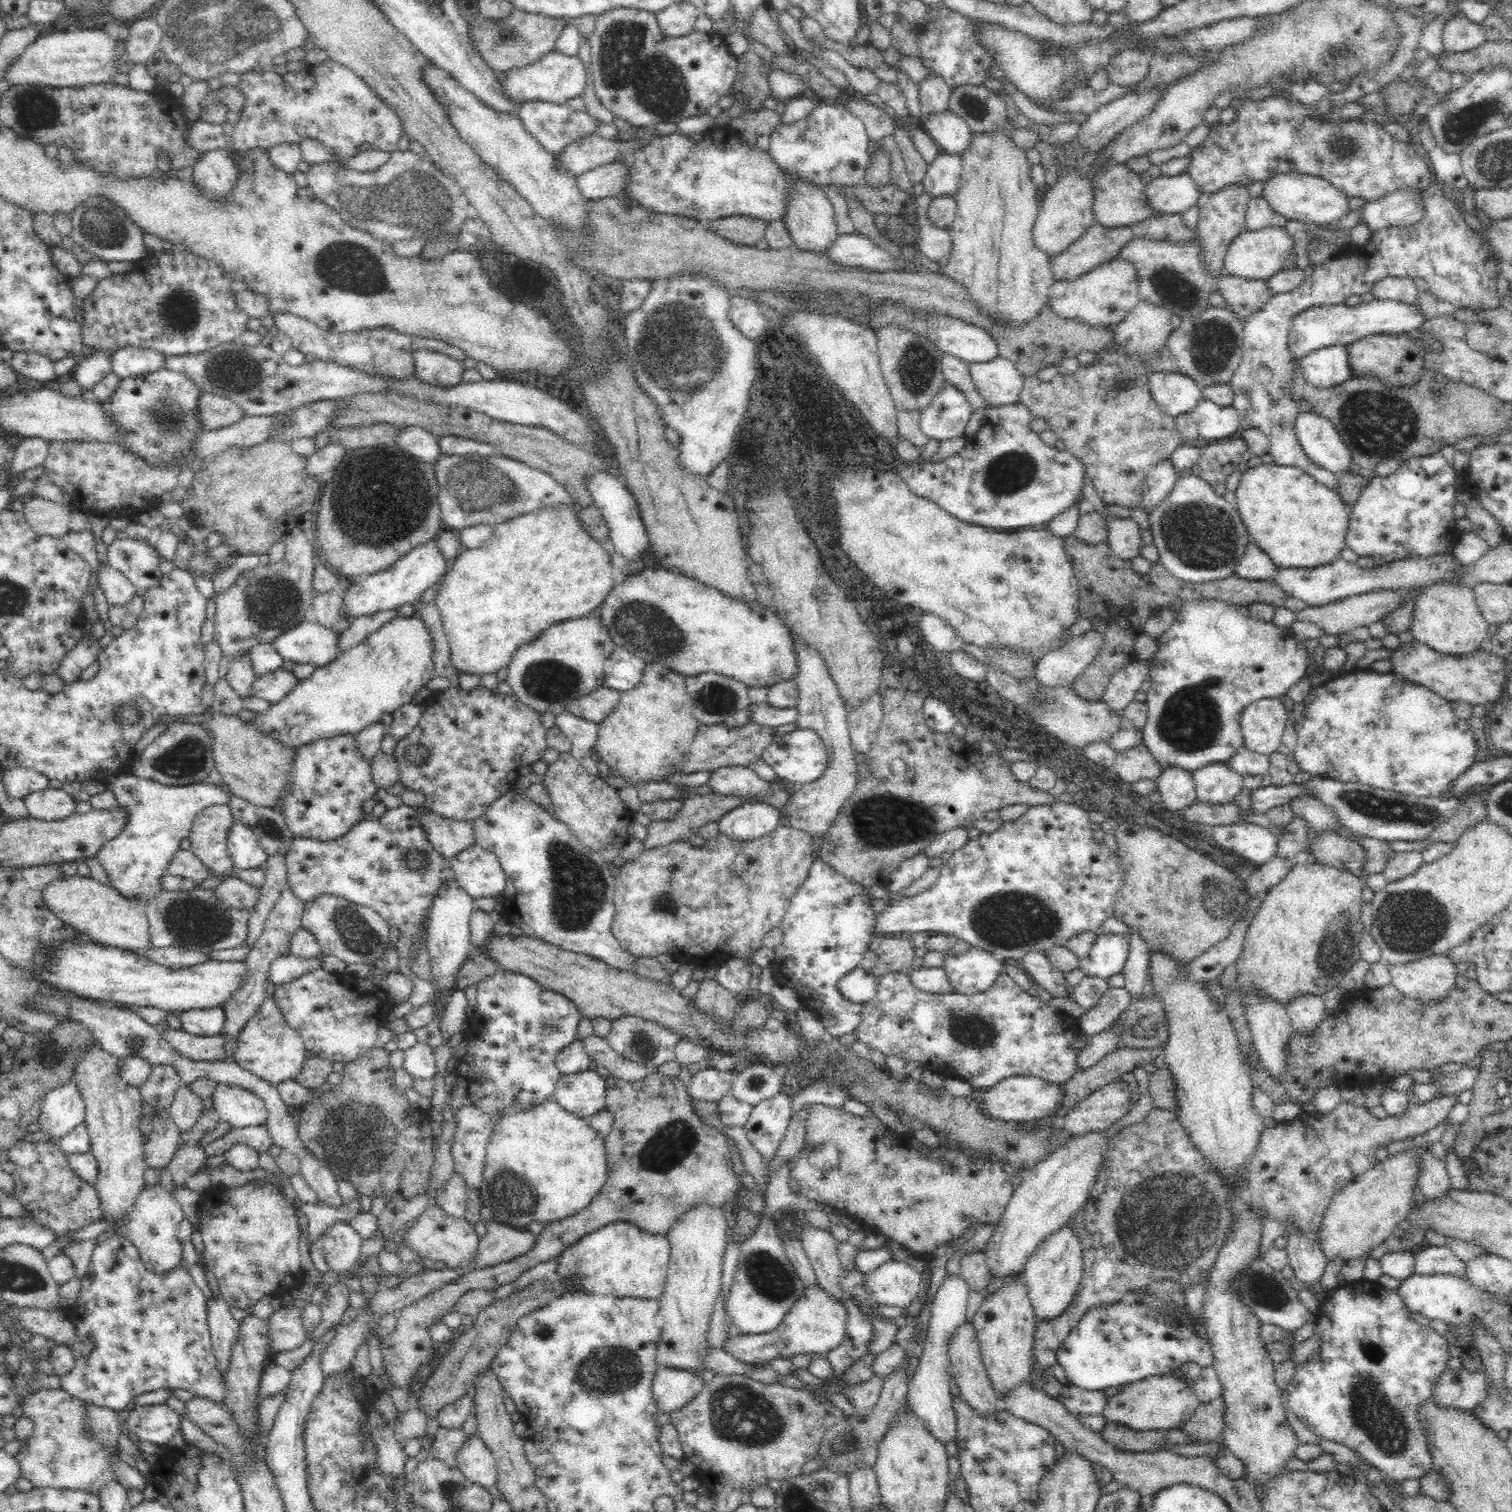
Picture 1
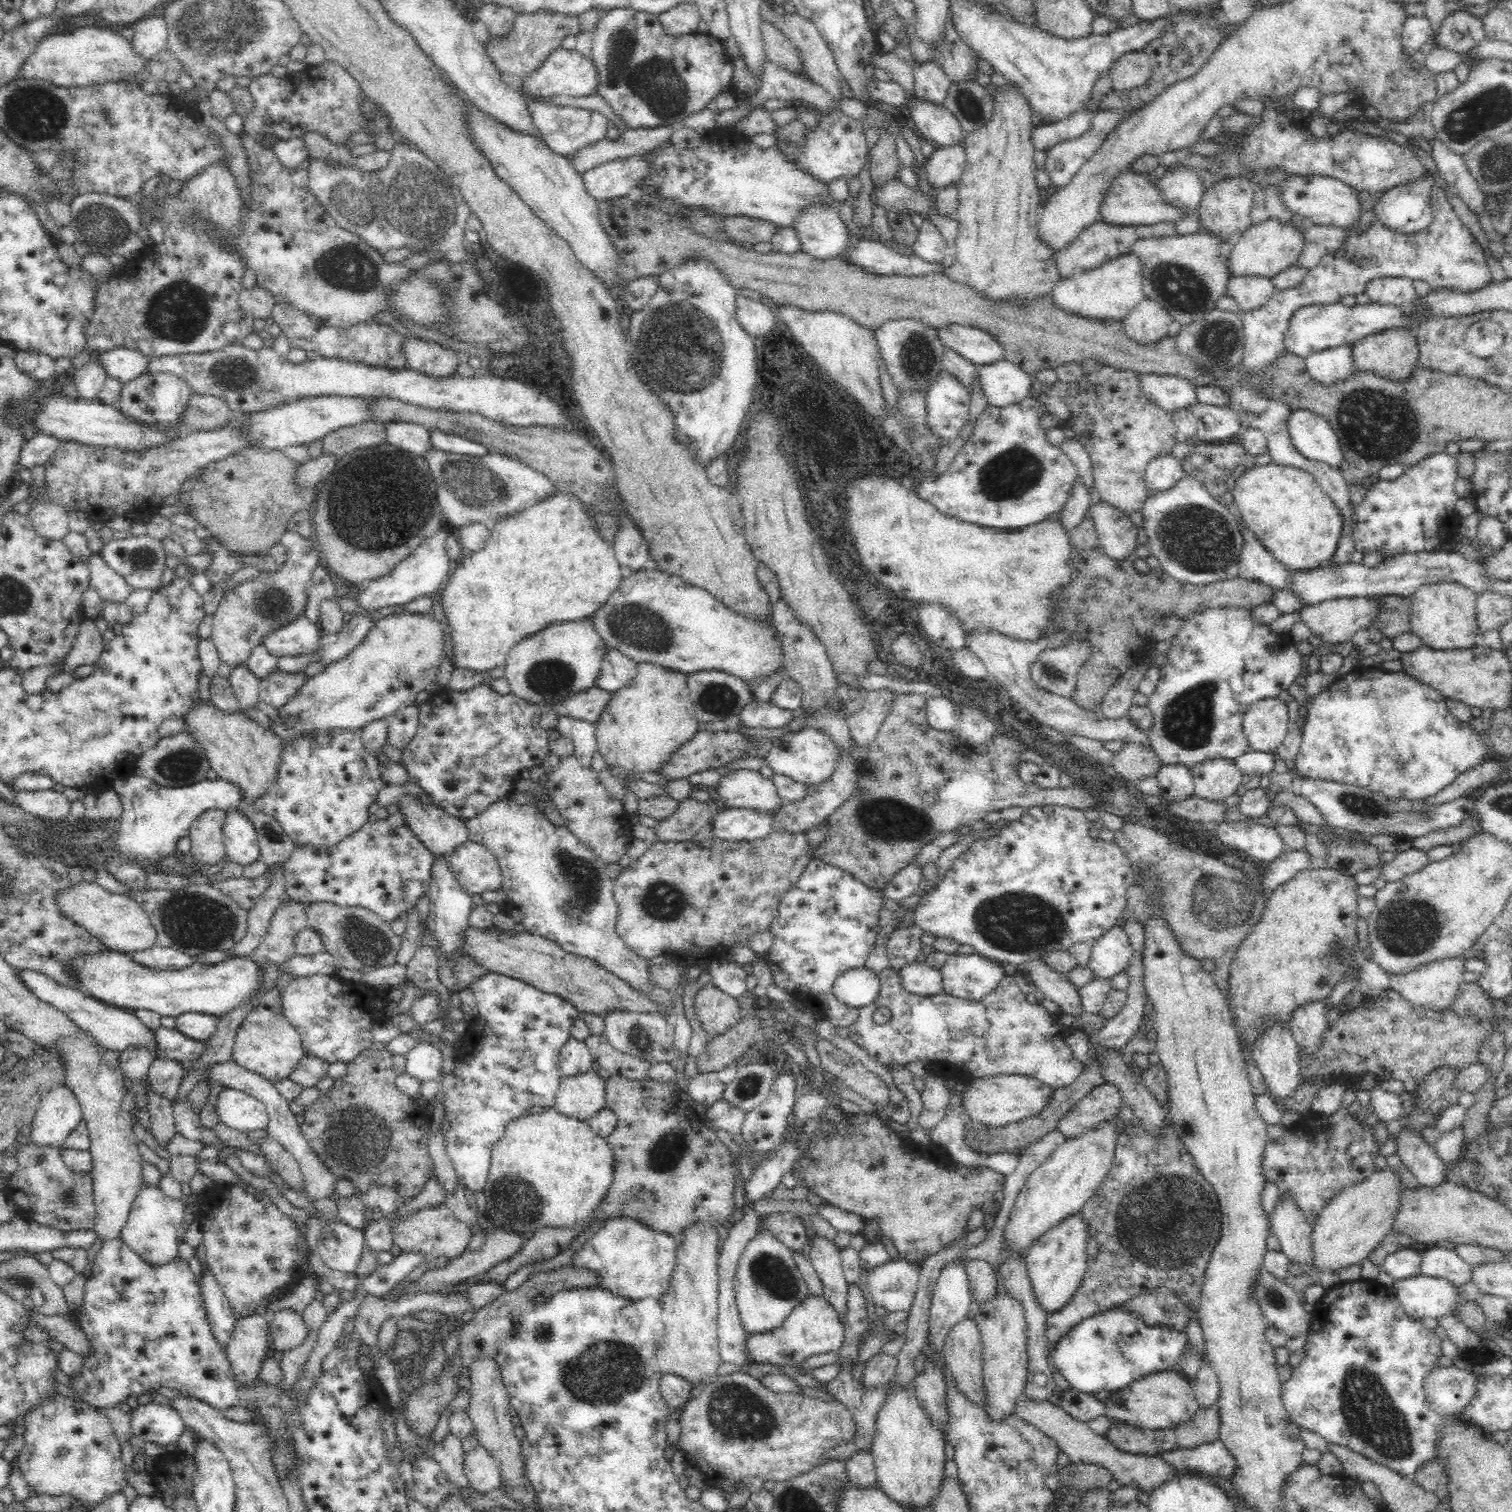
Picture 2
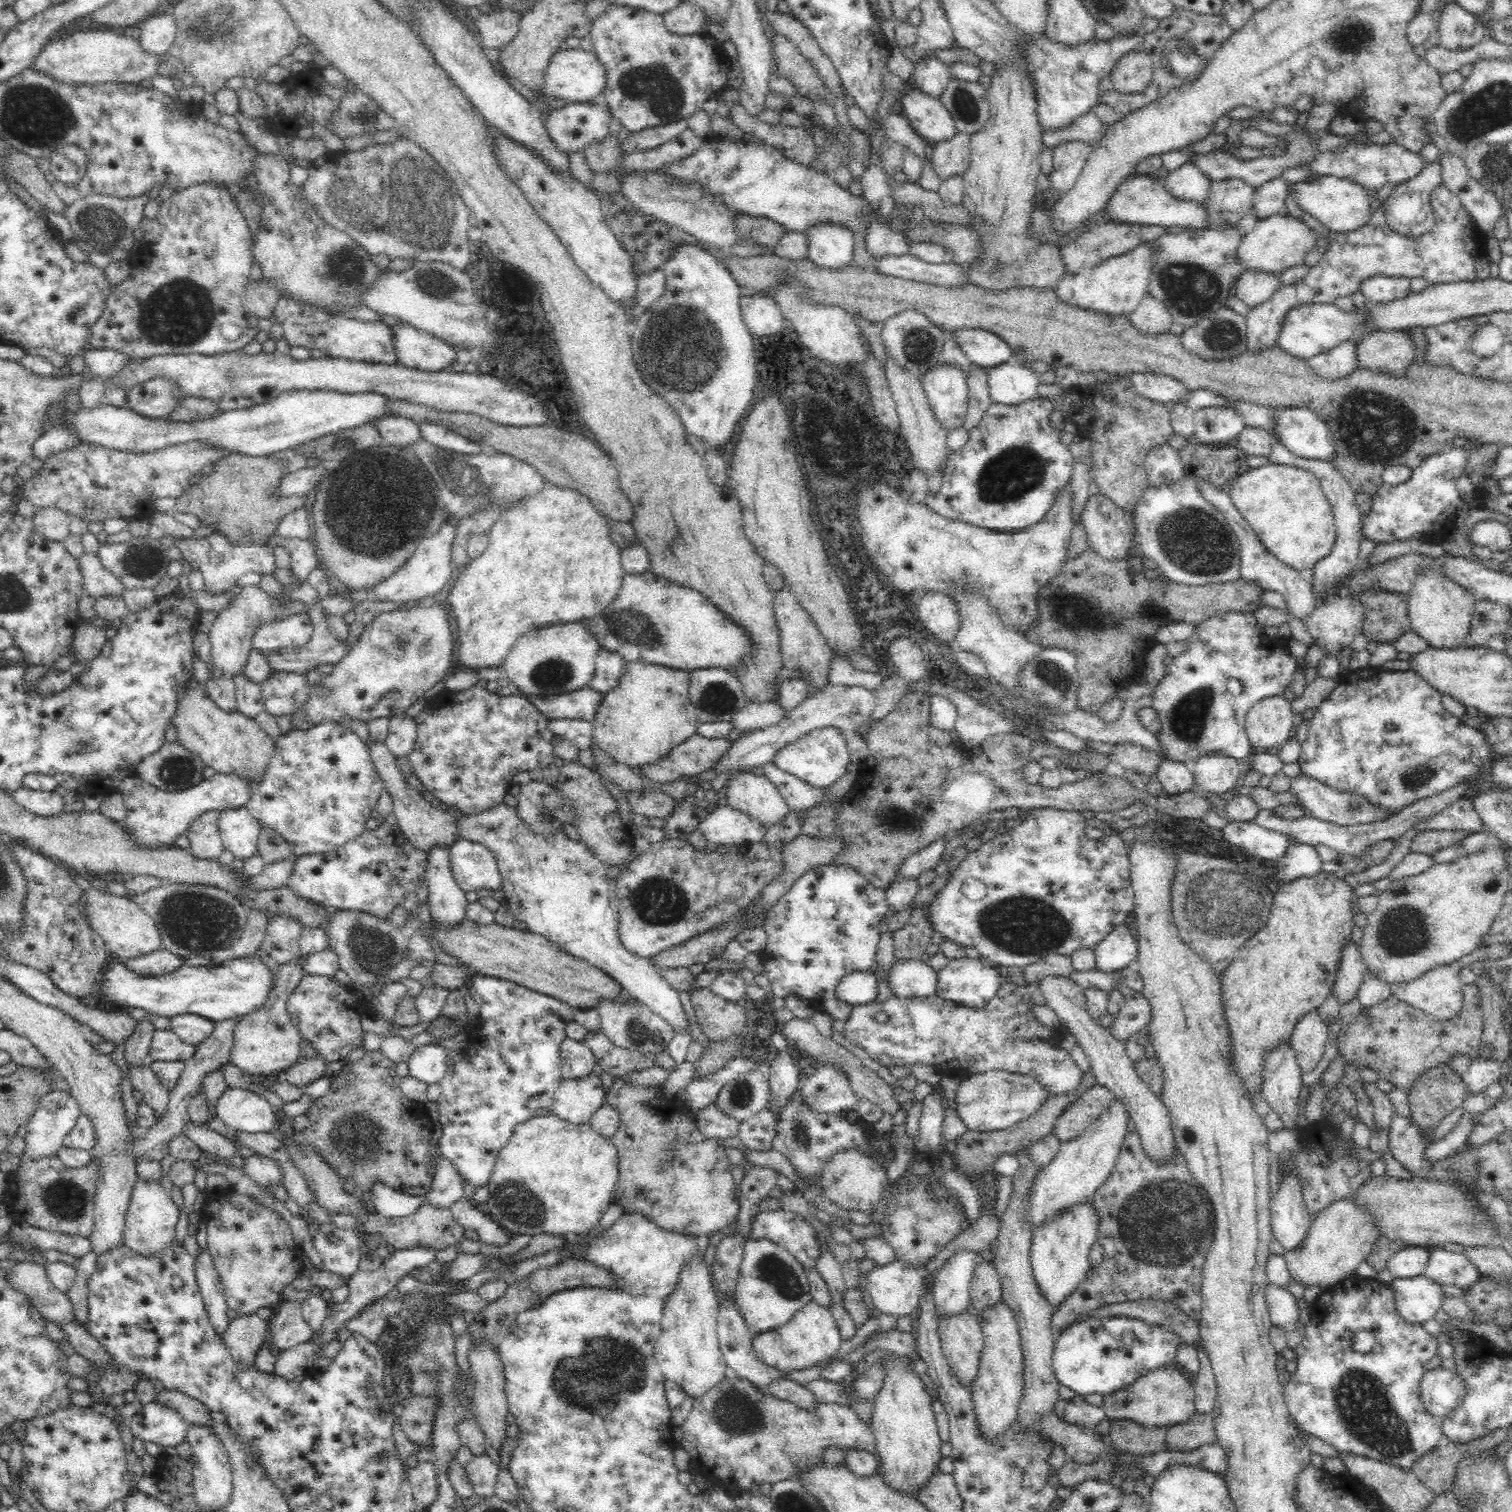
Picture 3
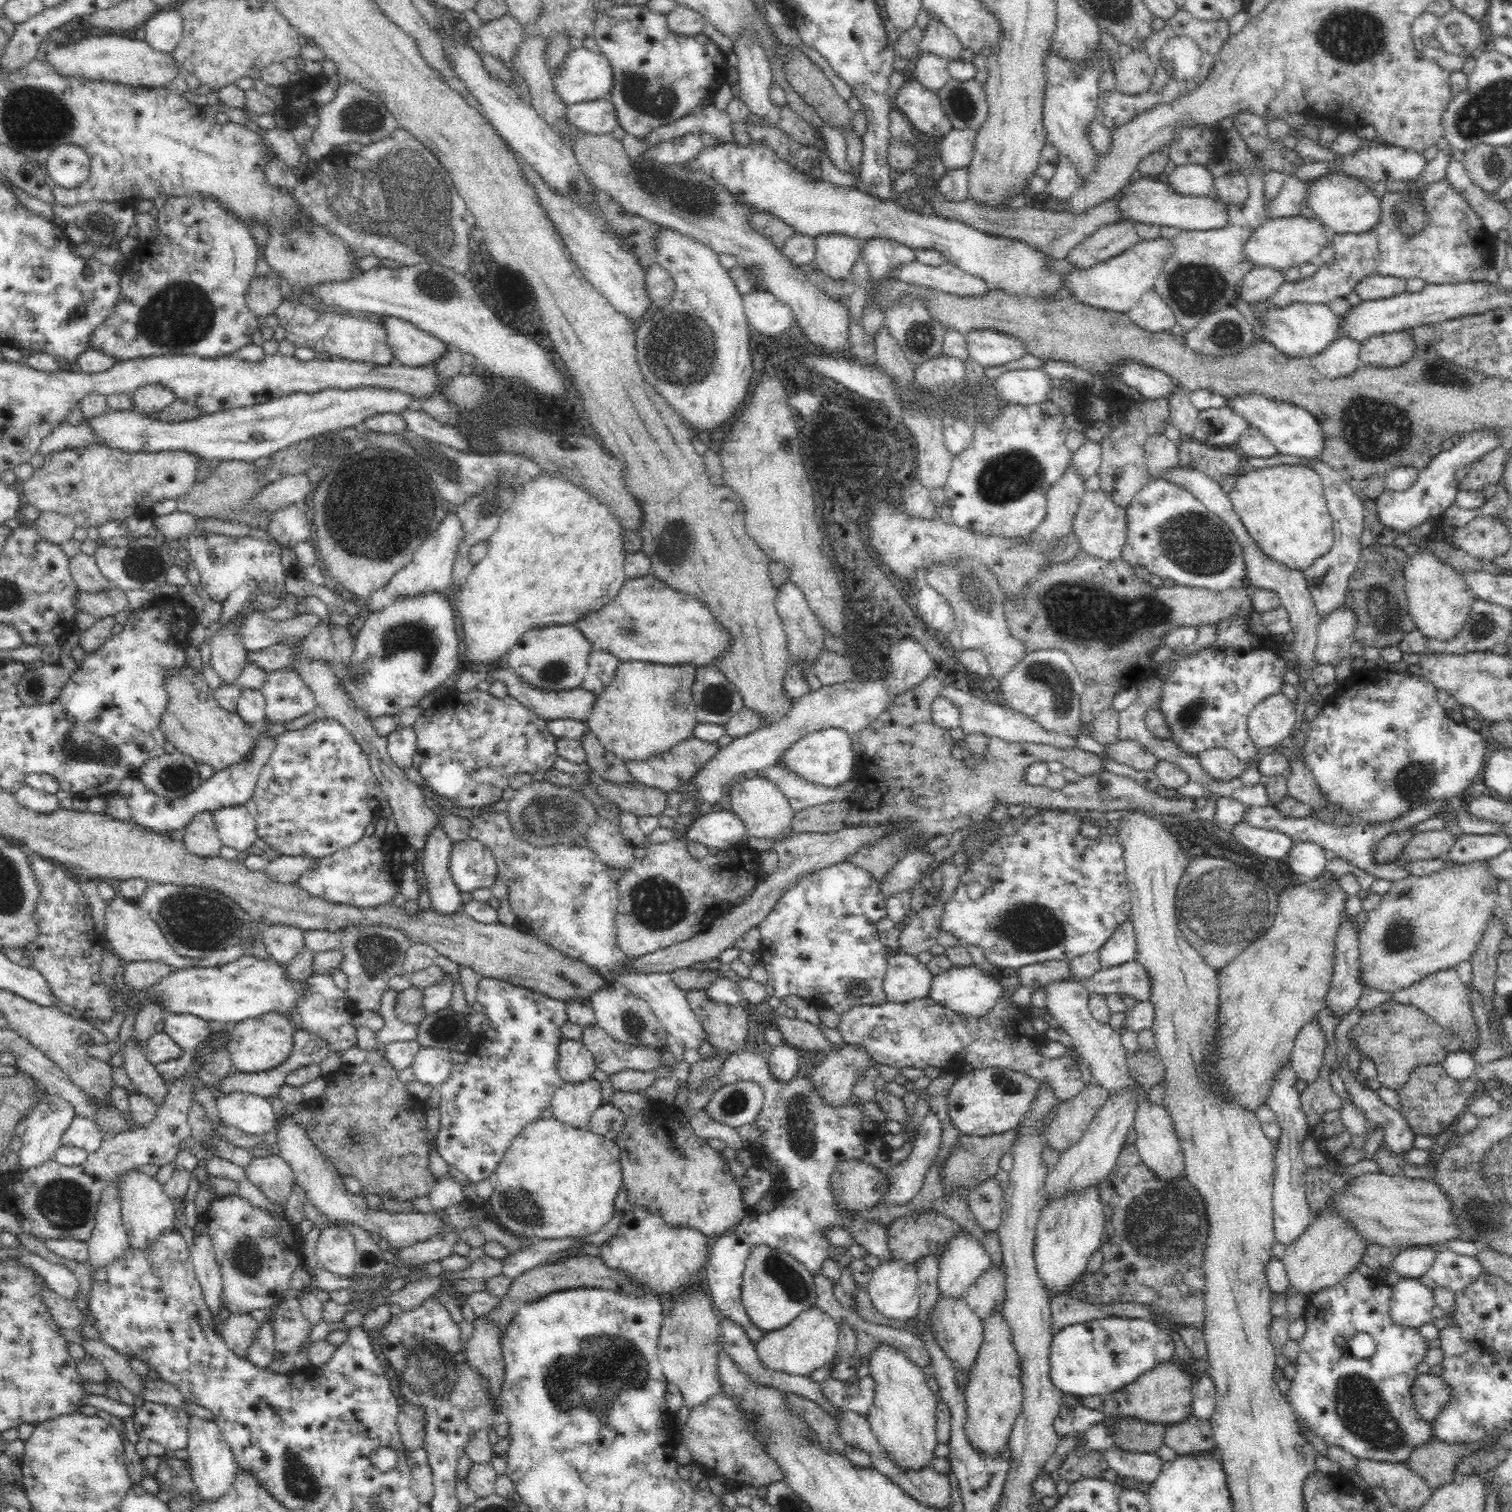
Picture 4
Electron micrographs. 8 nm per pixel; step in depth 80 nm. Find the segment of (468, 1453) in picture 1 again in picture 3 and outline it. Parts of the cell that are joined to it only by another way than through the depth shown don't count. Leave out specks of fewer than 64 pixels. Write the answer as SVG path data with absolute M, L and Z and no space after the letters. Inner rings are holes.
M486 1453L473 1457L465 1471L476 1495L486 1498L495 1494L494 1484L498 1476L498 1465Z

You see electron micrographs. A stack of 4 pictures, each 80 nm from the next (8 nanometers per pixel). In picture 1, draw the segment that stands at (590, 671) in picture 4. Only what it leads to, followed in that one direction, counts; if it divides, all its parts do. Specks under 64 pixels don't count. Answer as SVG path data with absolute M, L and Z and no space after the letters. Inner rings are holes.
M614 647L604 662L603 686L617 692L634 689L643 678L644 660L624 647Z

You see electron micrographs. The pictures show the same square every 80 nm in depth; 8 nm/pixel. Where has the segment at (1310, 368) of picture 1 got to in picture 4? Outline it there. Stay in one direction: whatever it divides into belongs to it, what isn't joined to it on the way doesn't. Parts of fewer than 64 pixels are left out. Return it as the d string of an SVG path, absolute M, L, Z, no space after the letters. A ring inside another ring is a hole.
M1337 338L1328 344L1322 352L1308 359L1309 363L1325 377L1335 379L1348 376L1360 365L1359 350L1361 344L1350 338Z

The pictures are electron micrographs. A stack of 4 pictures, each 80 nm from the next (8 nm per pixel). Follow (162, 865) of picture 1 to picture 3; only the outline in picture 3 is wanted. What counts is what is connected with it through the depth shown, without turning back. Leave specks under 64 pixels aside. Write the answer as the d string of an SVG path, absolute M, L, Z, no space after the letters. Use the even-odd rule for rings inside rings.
M216 773L212 778L178 792L166 792L142 780L138 774L127 776L118 783L116 790L124 797L128 816L122 822L134 842L143 846L173 846L174 838L185 833L203 812L221 811L224 808L240 808L252 796L251 782L239 774Z

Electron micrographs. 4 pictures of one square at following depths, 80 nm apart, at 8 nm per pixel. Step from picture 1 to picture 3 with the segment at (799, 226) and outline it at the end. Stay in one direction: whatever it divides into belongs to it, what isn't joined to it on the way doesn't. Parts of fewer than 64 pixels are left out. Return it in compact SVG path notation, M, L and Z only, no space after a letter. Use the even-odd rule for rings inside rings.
M822 223L805 234L808 256L819 267L837 269L853 264L854 233L846 227Z

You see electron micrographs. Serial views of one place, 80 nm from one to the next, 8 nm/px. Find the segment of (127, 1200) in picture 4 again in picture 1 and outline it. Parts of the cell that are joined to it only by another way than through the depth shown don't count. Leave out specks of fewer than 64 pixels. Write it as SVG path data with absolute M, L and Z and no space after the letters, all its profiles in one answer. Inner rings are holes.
M160 1184L146 1185L128 1211L127 1220L117 1228L117 1234L128 1239L140 1253L148 1270L156 1274L170 1272L182 1260L182 1244L176 1234L185 1214L174 1195Z

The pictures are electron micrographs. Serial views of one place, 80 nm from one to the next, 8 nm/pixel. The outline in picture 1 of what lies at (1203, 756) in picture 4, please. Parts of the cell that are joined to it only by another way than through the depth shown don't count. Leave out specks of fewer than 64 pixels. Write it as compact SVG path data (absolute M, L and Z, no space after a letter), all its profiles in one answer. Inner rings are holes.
M1225 761L1206 764L1191 774L1197 801L1204 804L1232 803L1234 796L1245 790L1243 776L1227 766Z

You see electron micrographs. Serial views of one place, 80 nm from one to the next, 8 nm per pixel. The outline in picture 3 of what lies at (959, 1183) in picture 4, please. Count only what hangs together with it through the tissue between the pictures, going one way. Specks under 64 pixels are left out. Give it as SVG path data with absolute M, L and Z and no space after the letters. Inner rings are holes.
M1090 1073L1083 1074L1082 1082L1078 1086L1078 1090L1064 1094L1064 1096L1048 1096L1047 1100L1042 1103L1042 1106L1034 1113L1013 1124L1010 1128L1005 1128L999 1131L980 1132L967 1130L956 1140L955 1150L952 1152L952 1159L960 1176L966 1176L973 1182L974 1179L981 1177L984 1173L994 1172L994 1162L1004 1154L1016 1154L1021 1149L1028 1148L1032 1143L1042 1140L1045 1136L1051 1133L1054 1128L1058 1116L1066 1110L1066 1106L1070 1106L1070 1102L1076 1101L1085 1091L1093 1088L1097 1083L1095 1077Z

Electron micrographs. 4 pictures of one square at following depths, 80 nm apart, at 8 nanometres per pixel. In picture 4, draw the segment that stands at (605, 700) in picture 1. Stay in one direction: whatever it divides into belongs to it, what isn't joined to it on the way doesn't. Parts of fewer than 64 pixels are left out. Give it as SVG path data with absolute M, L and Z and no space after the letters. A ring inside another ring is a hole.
M499 666L497 670L490 670L487 673L487 678L490 681L501 682L505 685L507 689L507 695L512 696L513 699L520 701L524 707L532 711L534 715L542 719L554 720L554 719L568 719L572 718L574 720L587 720L588 712L592 710L592 704L594 704L594 695L588 690L583 690L580 687L564 690L564 691L554 691L554 690L544 690L542 688L536 687L536 685L530 685L528 681L520 679L520 676L516 675L512 668L507 668L506 666Z

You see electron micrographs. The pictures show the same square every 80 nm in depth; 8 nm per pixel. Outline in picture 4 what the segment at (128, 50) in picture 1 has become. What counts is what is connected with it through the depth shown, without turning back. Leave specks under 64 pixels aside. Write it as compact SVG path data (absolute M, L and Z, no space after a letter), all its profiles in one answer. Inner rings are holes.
M158 9L145 23L144 40L156 50L172 54L184 28L182 15L177 9Z

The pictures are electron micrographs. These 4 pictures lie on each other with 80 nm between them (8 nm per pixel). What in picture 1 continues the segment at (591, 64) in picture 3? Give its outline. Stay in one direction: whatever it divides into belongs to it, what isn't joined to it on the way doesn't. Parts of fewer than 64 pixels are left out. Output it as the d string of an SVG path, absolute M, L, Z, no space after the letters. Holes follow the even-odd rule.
M556 50L548 52L546 56L538 58L534 64L522 70L498 75L498 81L502 83L504 93L510 97L510 101L520 104L527 101L563 104L569 99L582 98L588 80L587 68L578 55L568 56Z

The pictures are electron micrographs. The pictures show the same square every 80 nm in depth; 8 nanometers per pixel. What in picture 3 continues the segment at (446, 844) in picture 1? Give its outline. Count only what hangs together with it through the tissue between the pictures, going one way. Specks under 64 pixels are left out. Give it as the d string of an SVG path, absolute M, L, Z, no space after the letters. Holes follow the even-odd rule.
M344 716L342 724L346 728L352 729L360 737L360 741L368 747L370 758L372 759L372 763L374 763L374 769L376 769L376 773L378 773L378 776L380 776L384 783L384 792L391 798L393 813L398 819L397 826L404 833L404 837L406 837L408 843L412 847L422 851L430 850L434 844L447 844L451 846L452 842L458 839L459 830L457 830L456 819L449 813L432 807L424 799L420 791L407 781L406 777L398 769L396 759L388 750L385 741L374 742L371 740L366 721Z

